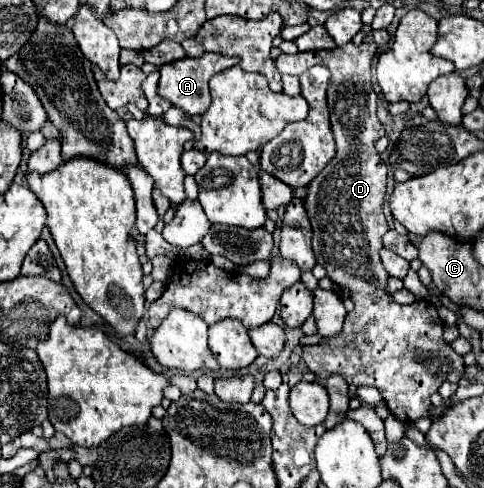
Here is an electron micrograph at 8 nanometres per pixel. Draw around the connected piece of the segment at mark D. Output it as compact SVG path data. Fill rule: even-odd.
M353 41L345 43L343 47L327 49L327 51L309 51L297 55L281 53L275 61L277 69L287 75L301 75L313 65L325 65L331 71L331 81L327 89L327 103L331 111L331 129L335 135L337 155L327 163L327 167L309 183L305 189L305 211L309 215L313 227L313 251L317 263L325 267L327 277L337 283L339 287L351 289L351 299L355 309L347 313L343 331L335 337L323 339L321 345L303 347L303 361L311 373L325 379L331 373L339 373L347 383L361 387L373 385L381 391L389 411L401 421L417 421L421 417L431 417L431 395L437 393L441 383L451 381L457 383L463 377L463 357L453 351L453 347L443 339L443 321L437 315L437 309L431 301L416 300L409 305L395 303L391 293L385 289L389 273L385 271L379 251L383 249L383 235L387 233L389 225L383 215L383 197L385 197L385 183L387 183L387 167L381 161L379 153L375 151L375 141L385 135L383 125L377 119L377 93L373 91L371 83L371 61L377 53L375 43L361 43L355 45Z

